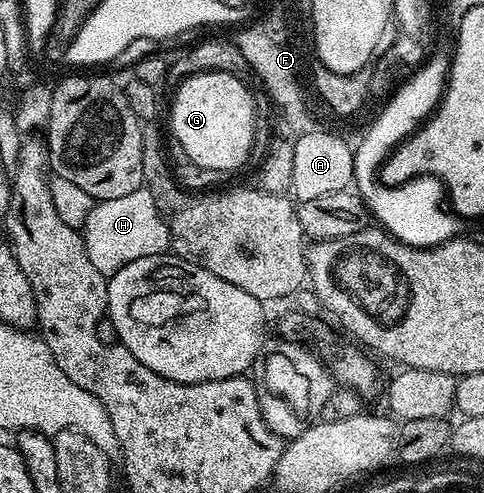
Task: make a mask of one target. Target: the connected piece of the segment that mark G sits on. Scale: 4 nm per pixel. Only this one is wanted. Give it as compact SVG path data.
M213 70L211 72L205 72L203 74L194 74L184 79L175 87L176 99L172 102L172 134L176 137L178 145L184 149L183 157L187 161L194 164L202 165L203 168L220 169L223 172L229 172L229 170L236 170L244 161L249 161L252 153L252 137L254 136L254 128L256 127L256 109L252 103L254 97L253 91L248 91L249 87L245 83L238 81L234 76L225 74L222 70Z

